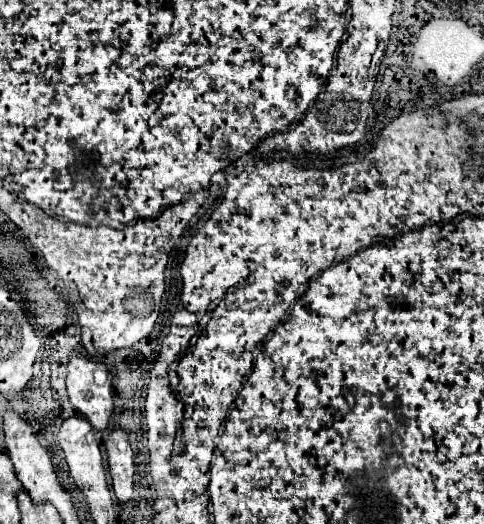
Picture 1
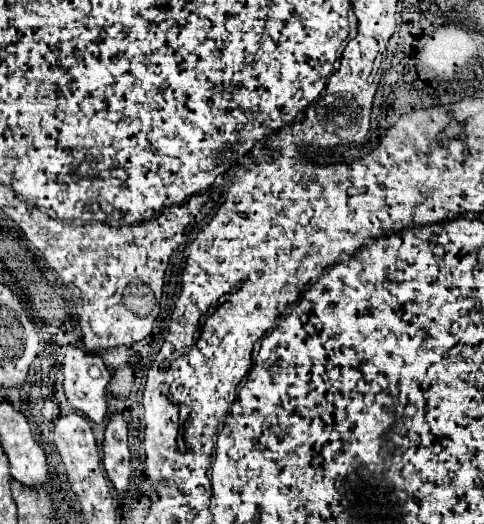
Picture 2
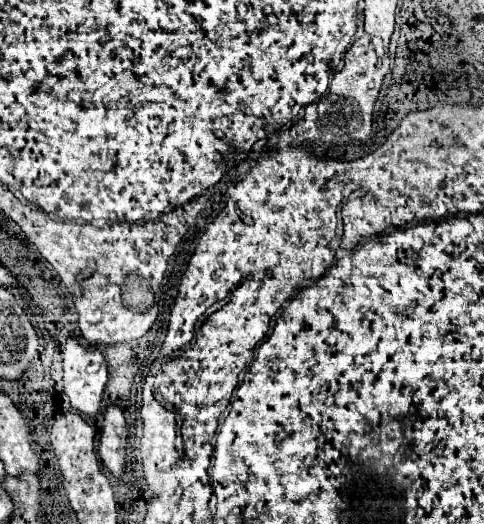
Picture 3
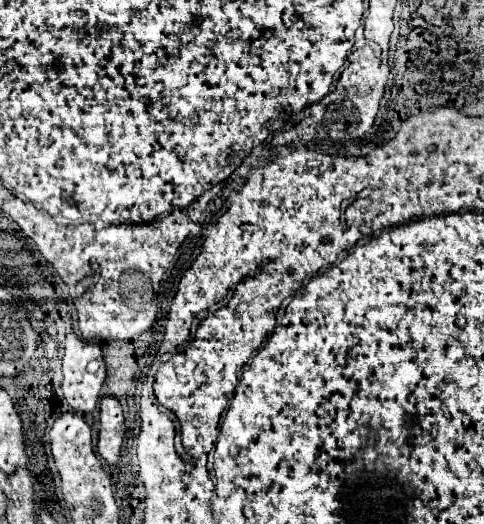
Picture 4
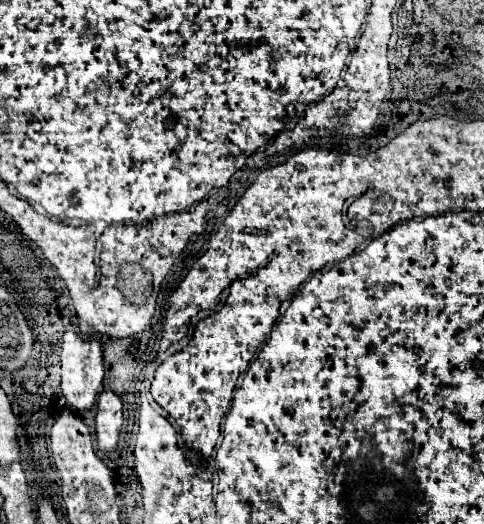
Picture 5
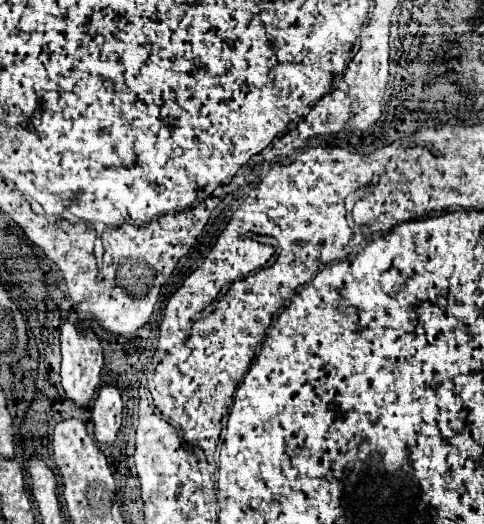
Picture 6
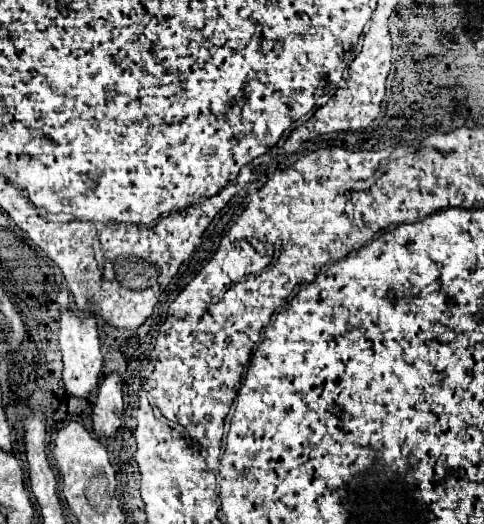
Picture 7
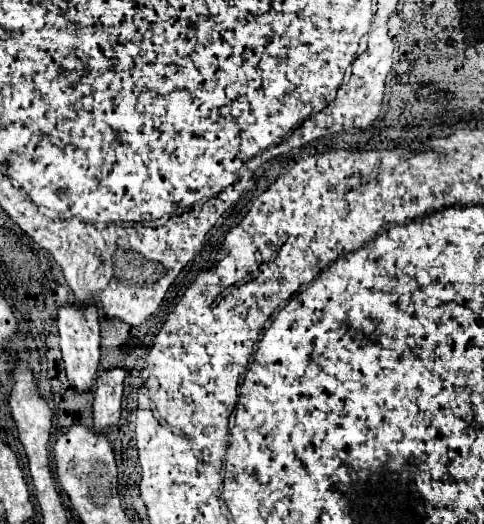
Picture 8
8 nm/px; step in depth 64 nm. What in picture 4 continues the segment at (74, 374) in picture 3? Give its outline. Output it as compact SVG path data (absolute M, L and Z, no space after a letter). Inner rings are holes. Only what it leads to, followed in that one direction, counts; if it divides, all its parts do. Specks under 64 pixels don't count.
M68 334L66 342L64 342L64 356L62 356L62 372L64 372L64 380L62 380L62 390L64 390L64 398L66 402L74 408L80 410L84 414L92 412L98 404L100 398L100 388L104 384L106 378L106 366L104 366L104 358L102 358L102 350L96 342L84 342L80 340L76 334Z

